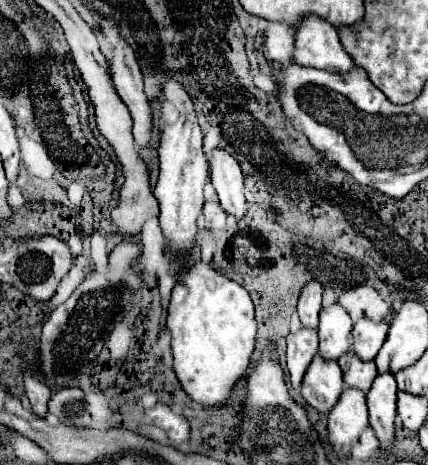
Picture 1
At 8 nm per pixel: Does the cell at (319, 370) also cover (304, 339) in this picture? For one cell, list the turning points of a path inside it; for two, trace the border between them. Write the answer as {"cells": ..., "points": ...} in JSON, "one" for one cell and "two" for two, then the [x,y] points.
{"cells":"two","points":[[300,391],[303,378],[305,377],[305,374],[307,373],[307,370],[309,369],[309,366],[311,365],[313,358],[318,353]]}

